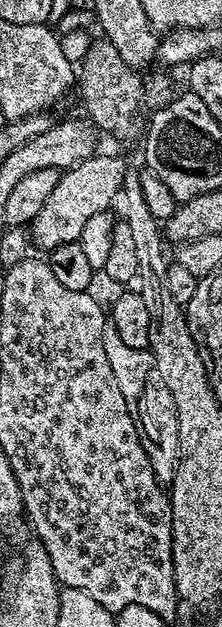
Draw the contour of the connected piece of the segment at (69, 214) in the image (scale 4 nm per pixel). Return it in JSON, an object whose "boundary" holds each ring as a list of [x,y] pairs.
{"boundary":[[[97,154],[67,169],[61,175],[58,186],[54,186],[50,198],[46,198],[46,206],[38,210],[30,225],[30,240],[43,250],[51,250],[63,244],[74,244],[79,241],[82,230],[86,230],[86,222],[94,218],[94,214],[105,211],[112,199],[121,195],[124,186],[126,165],[116,156]]]}

